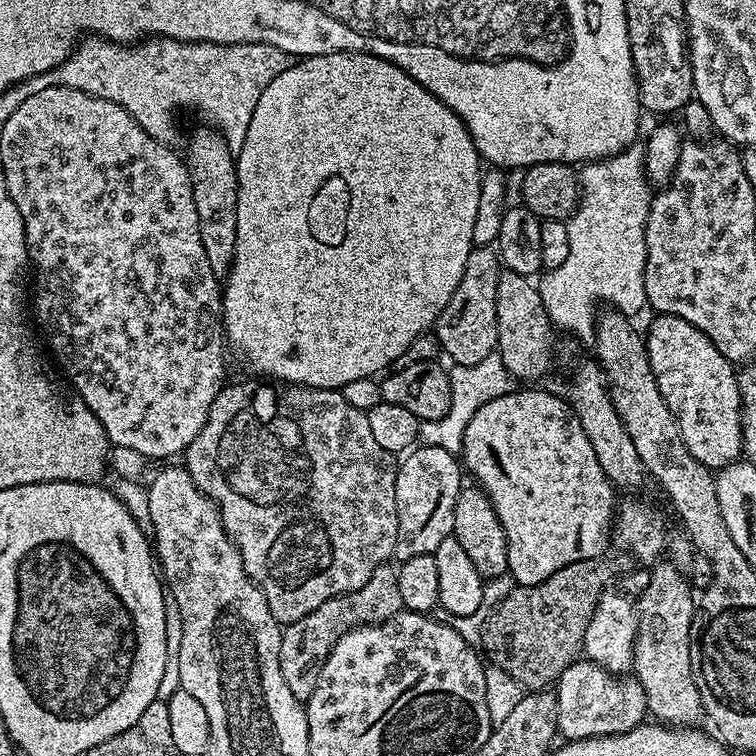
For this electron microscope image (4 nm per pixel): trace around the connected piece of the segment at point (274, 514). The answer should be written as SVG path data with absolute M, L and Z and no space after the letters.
M252 380L246 381L245 384L225 383L210 406L210 414L208 415L206 426L202 426L202 430L198 430L198 438L194 438L194 442L190 442L190 446L184 449L182 453L182 464L183 467L187 468L190 478L194 478L198 490L202 490L207 494L219 507L222 526L226 530L228 537L234 542L236 549L240 551L240 557L244 563L246 574L262 590L262 594L270 606L270 614L274 614L274 618L281 626L287 626L298 622L298 618L306 618L306 614L310 614L310 610L318 610L318 606L322 606L322 602L326 602L335 596L341 596L347 592L358 590L358 586L366 586L366 582L372 577L376 567L379 564L387 564L393 559L396 550L396 539L398 538L398 510L396 509L396 469L398 464L392 453L378 446L377 441L373 437L373 431L370 430L370 423L367 421L368 413L358 410L354 406L350 406L350 402L346 402L343 391L330 388L307 388L304 384L285 384L283 382L260 383L264 384L255 384Z

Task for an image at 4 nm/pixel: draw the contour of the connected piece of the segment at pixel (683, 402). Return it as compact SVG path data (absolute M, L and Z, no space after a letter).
M653 315L652 325L646 331L648 357L658 390L666 398L666 406L678 422L686 450L706 467L719 470L741 459L744 435L740 421L740 387L733 361L724 357L690 322L677 316Z

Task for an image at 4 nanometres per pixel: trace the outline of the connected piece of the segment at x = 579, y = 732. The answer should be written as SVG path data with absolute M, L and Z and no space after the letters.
M581 658L562 670L554 685L558 702L557 733L565 741L626 734L645 723L649 715L646 694L631 675L608 672L593 660Z

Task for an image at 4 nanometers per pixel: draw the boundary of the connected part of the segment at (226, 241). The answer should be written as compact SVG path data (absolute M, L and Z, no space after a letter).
M203 126L188 140L186 163L192 176L194 202L198 206L200 233L206 246L210 270L218 278L227 277L232 268L236 245L236 207L238 206L238 178L236 161L223 135L211 126Z

